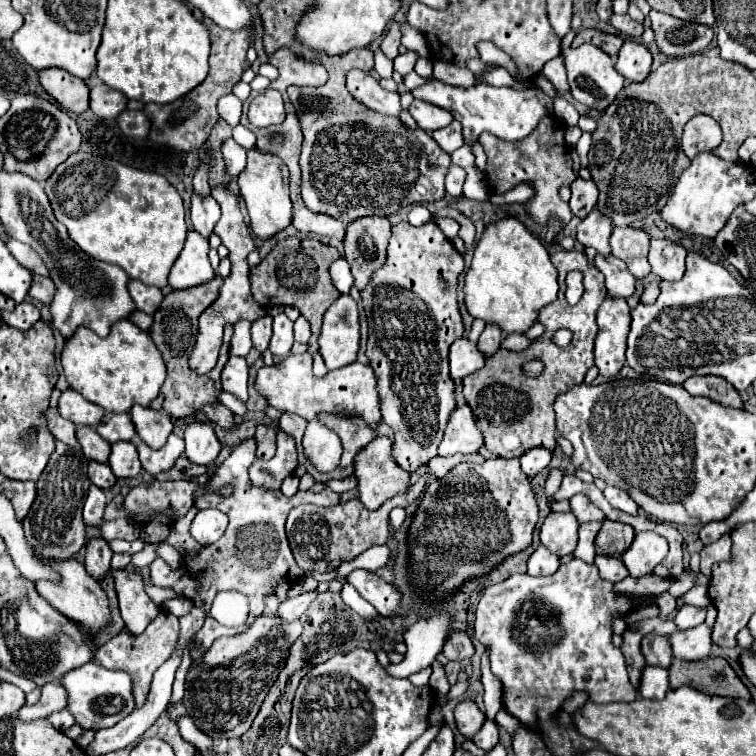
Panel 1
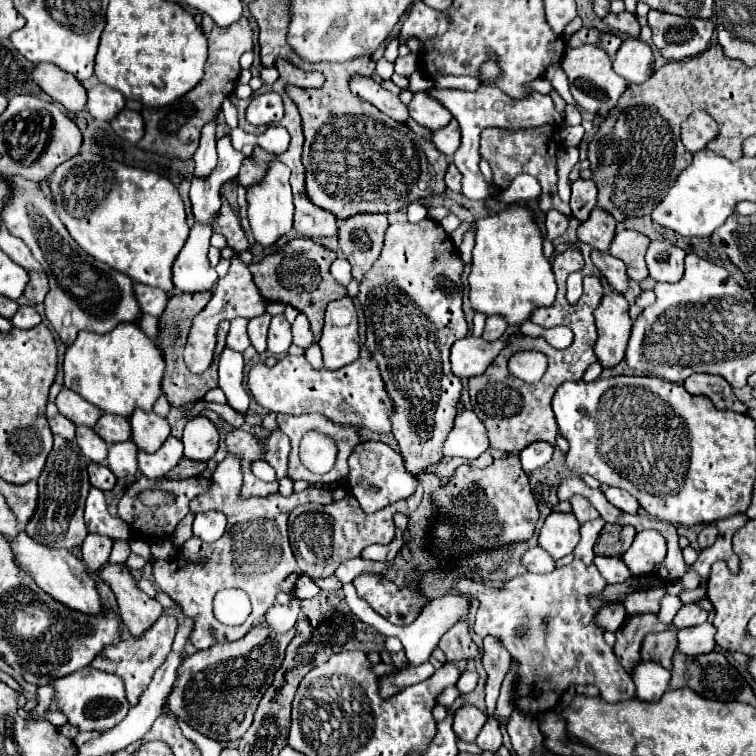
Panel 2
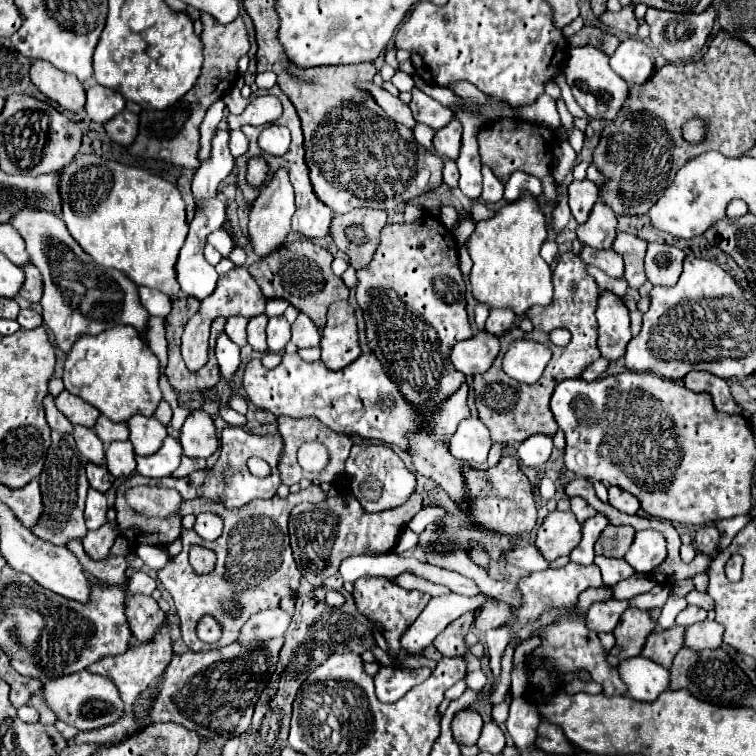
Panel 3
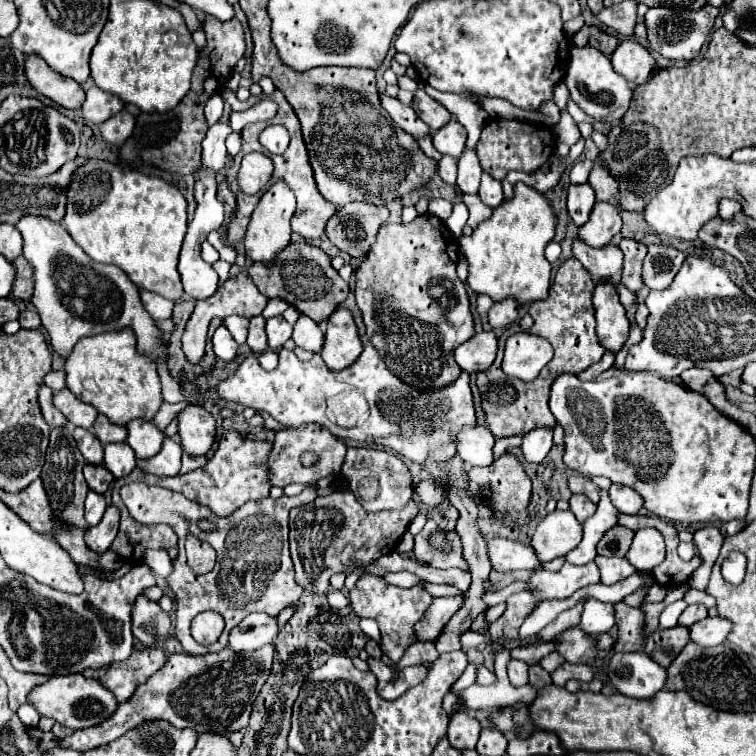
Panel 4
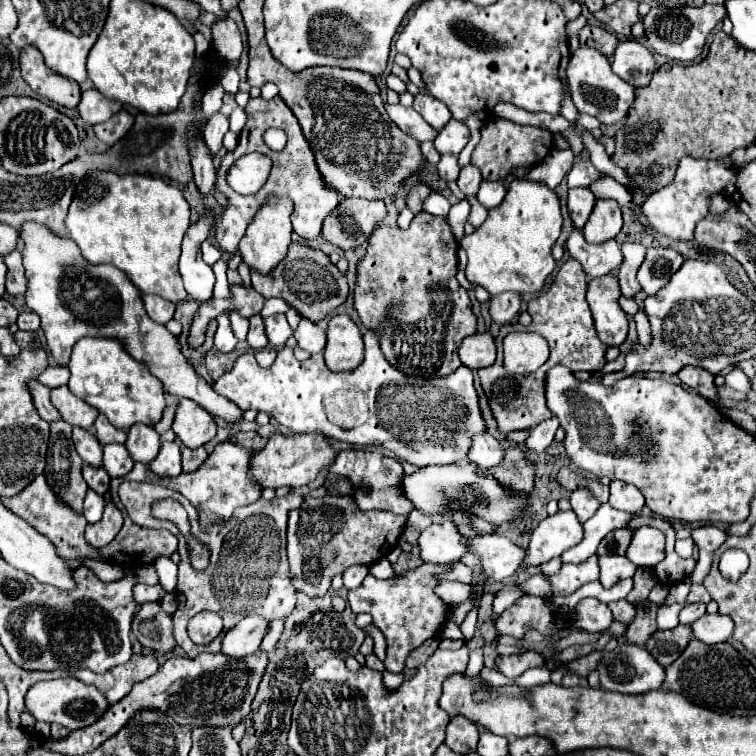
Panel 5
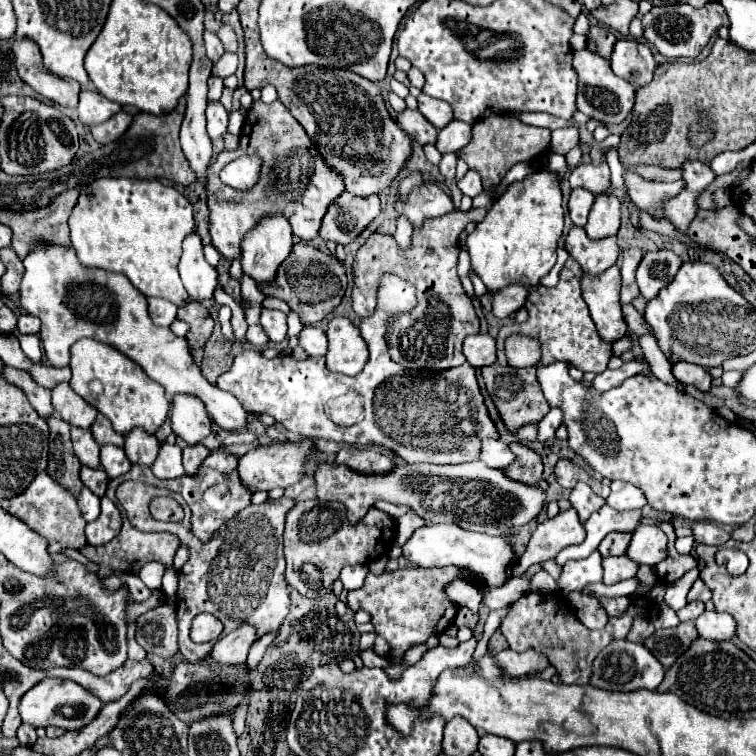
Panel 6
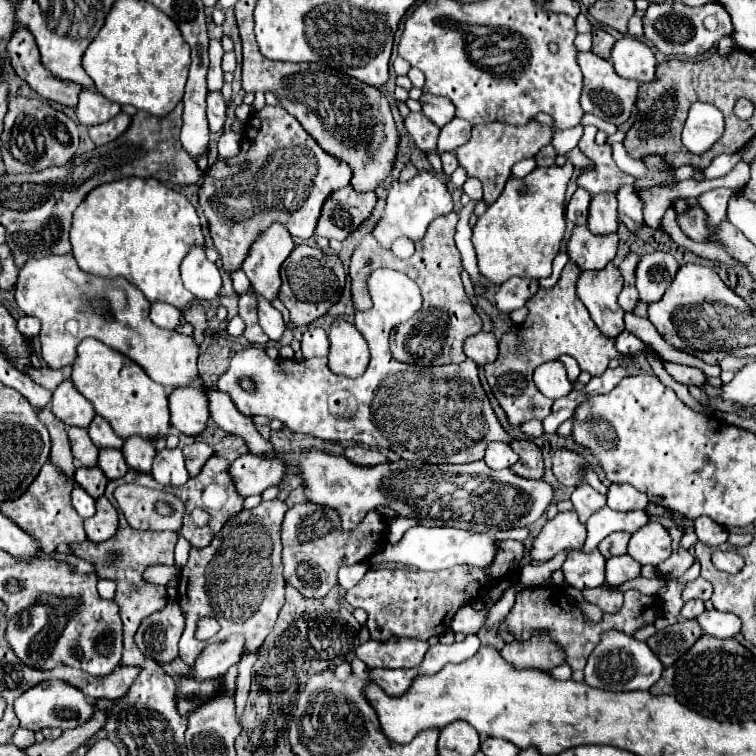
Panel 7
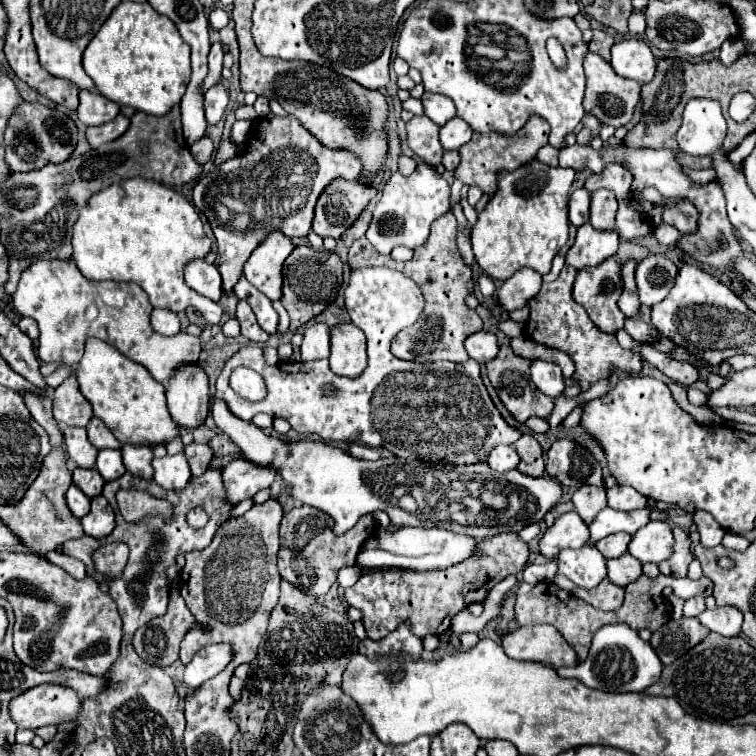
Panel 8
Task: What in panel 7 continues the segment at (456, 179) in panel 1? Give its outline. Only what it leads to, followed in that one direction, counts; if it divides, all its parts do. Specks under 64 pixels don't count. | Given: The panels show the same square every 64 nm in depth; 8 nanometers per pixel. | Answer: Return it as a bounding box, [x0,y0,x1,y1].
[440,152,458,174]

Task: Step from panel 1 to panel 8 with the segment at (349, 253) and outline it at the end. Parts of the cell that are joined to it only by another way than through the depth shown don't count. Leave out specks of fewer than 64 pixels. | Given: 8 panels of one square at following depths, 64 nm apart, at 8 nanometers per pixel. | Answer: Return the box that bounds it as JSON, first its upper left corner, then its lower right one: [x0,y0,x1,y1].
[312,178,376,238]

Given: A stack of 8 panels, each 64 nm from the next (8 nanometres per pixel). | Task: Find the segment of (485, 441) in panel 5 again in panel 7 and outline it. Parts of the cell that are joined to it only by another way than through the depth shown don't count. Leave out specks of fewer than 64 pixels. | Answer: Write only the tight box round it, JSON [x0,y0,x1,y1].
[484,442,518,470]

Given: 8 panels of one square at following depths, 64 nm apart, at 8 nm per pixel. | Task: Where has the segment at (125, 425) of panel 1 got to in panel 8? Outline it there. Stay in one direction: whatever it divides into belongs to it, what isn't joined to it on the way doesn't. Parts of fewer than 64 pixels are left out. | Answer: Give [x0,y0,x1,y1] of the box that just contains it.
[86,418,120,450]

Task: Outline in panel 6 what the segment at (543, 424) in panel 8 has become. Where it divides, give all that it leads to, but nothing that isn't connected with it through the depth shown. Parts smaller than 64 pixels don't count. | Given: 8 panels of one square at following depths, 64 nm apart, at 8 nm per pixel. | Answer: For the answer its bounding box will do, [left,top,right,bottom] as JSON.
[516,424,538,442]

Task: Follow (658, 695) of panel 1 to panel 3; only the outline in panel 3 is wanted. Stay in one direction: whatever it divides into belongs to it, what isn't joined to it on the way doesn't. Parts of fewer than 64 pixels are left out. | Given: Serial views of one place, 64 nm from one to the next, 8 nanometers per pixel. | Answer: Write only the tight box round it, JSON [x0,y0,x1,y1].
[616,656,668,702]

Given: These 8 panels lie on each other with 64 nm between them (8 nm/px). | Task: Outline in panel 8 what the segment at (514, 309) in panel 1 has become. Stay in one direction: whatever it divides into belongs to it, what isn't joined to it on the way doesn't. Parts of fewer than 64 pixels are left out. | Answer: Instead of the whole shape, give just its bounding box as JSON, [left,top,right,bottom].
[470,160,576,280]

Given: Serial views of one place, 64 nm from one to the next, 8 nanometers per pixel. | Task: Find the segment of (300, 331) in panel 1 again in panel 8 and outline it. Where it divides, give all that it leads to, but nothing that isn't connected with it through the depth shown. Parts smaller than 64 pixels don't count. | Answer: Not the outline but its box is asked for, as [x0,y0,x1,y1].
[300,322,330,362]

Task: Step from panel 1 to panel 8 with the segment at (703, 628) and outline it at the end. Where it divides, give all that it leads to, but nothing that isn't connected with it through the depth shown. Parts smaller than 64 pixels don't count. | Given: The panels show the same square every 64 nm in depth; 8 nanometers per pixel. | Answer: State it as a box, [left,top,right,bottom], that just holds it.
[698,606,742,636]

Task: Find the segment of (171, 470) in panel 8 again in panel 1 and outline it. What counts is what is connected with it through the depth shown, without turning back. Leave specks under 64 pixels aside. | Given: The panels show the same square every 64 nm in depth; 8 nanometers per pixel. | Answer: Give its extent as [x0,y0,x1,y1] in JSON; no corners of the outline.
[138,434,184,476]

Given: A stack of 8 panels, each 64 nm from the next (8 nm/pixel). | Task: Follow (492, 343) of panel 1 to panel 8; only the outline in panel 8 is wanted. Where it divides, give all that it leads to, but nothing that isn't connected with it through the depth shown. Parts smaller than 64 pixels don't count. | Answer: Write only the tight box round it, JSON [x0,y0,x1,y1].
[498,268,542,310]

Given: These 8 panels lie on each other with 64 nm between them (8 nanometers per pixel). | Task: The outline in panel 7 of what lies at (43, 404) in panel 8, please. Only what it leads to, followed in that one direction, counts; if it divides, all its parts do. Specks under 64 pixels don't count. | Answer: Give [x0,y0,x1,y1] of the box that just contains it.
[36,406,74,474]

